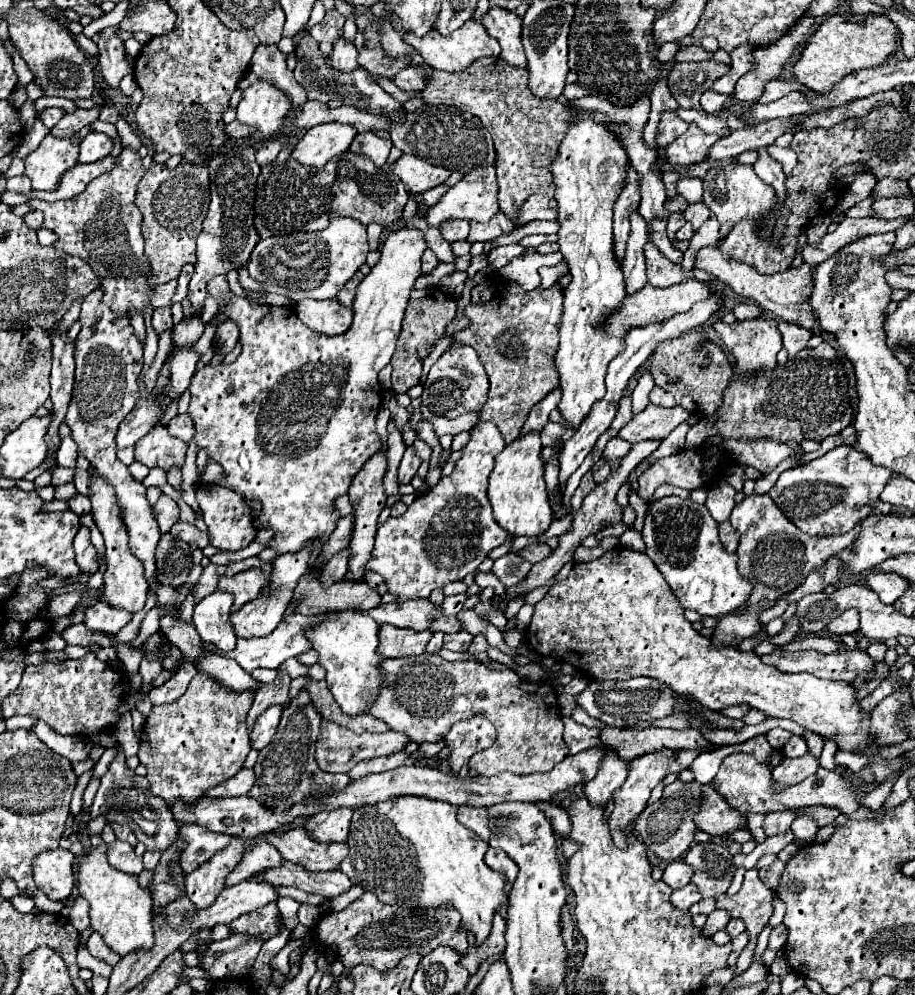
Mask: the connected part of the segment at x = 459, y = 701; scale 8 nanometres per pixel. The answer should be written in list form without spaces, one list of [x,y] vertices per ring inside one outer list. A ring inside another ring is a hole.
[[[412,655],[412,657],[398,657],[398,659],[384,659],[380,661],[380,669],[384,673],[382,689],[374,703],[366,709],[368,715],[382,719],[394,731],[406,733],[416,743],[436,743],[442,741],[448,729],[462,719],[474,717],[478,713],[486,715],[492,725],[496,727],[496,741],[490,749],[476,753],[470,759],[470,769],[478,771],[480,775],[498,775],[500,771],[510,771],[516,775],[530,775],[530,773],[546,773],[554,769],[560,761],[568,757],[566,743],[562,739],[562,715],[558,715],[556,705],[556,691],[550,685],[536,685],[530,691],[522,693],[522,679],[514,671],[490,671],[486,665],[470,659],[470,661],[446,661],[440,655]]]

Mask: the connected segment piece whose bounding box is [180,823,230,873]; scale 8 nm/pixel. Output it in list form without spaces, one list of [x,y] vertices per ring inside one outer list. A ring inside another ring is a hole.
[[[190,823],[180,825],[180,837],[186,841],[180,861],[184,873],[190,873],[190,869],[196,869],[202,865],[202,861],[208,861],[210,853],[224,849],[230,843],[230,837],[222,833],[210,833],[210,829],[202,829]]]

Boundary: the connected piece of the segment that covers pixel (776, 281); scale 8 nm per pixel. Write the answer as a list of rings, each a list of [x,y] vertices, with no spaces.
[[[708,245],[704,249],[700,249],[696,253],[696,261],[694,261],[694,267],[696,269],[702,269],[706,273],[712,273],[716,275],[724,285],[730,285],[738,295],[742,297],[748,297],[748,299],[754,299],[764,311],[768,313],[774,313],[778,319],[786,321],[786,323],[794,323],[794,325],[800,325],[800,327],[806,327],[810,329],[812,333],[820,333],[824,335],[825,339],[833,345],[835,348],[839,347],[835,343],[832,335],[828,335],[818,317],[814,315],[814,309],[810,305],[810,295],[814,291],[814,279],[810,275],[812,267],[802,263],[798,269],[786,269],[782,273],[774,273],[774,275],[764,275],[764,273],[758,273],[754,271],[750,265],[746,263],[740,263],[740,261],[734,261],[732,257],[728,257],[726,253],[722,253],[718,249],[718,245]]]

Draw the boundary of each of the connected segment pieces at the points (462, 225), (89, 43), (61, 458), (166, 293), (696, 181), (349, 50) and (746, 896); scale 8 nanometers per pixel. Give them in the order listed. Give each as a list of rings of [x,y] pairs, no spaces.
[[[446,221],[440,225],[440,231],[442,231],[442,237],[448,241],[448,243],[454,243],[454,241],[464,241],[468,237],[468,229],[470,225],[466,221]]]
[[[84,33],[76,35],[75,40],[85,53],[95,57],[99,55],[97,44],[94,43],[90,38],[86,37]]]
[[[72,437],[62,439],[60,449],[56,453],[56,459],[59,466],[64,468],[76,468],[78,457],[78,445],[72,441]]]
[[[177,280],[169,281],[168,283],[158,285],[151,299],[152,307],[170,306],[171,299],[176,291]]]
[[[683,177],[677,184],[677,193],[684,196],[690,204],[702,201],[702,180],[699,178]]]
[[[338,37],[334,41],[334,51],[332,51],[332,67],[336,71],[344,71],[344,73],[350,73],[354,69],[358,69],[358,63],[356,63],[356,57],[358,57],[358,49],[352,41],[344,39],[344,37]]]
[[[756,868],[746,871],[742,889],[734,895],[716,897],[718,909],[724,909],[734,919],[742,919],[746,923],[749,942],[741,952],[737,963],[735,976],[750,967],[756,948],[756,937],[766,927],[768,919],[772,917],[772,891],[760,881]]]

